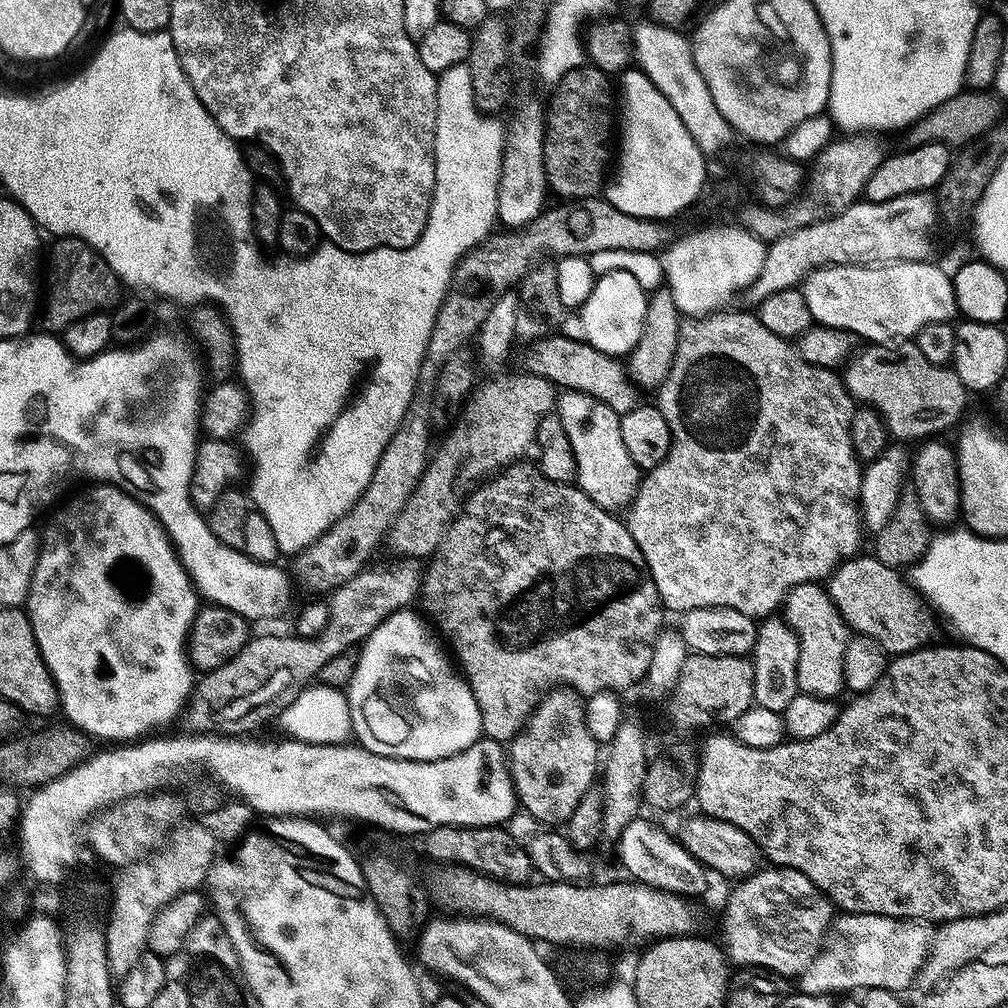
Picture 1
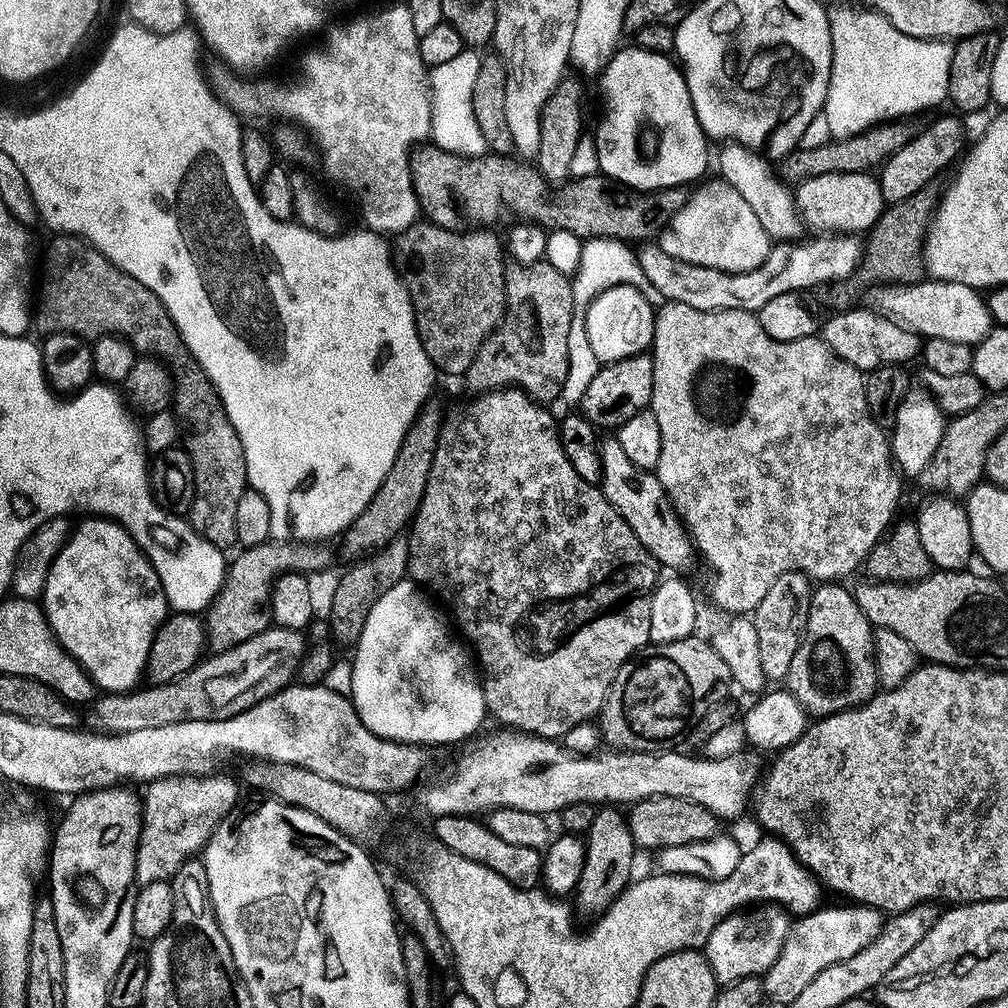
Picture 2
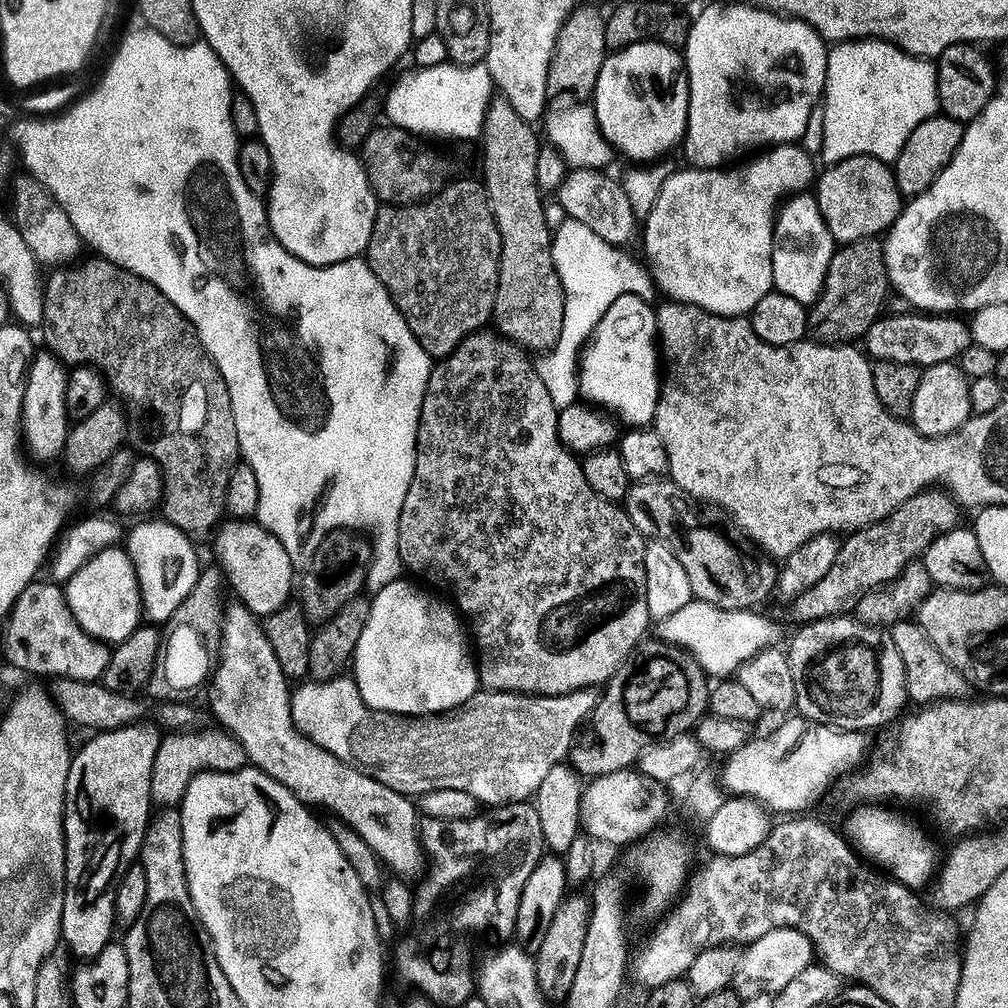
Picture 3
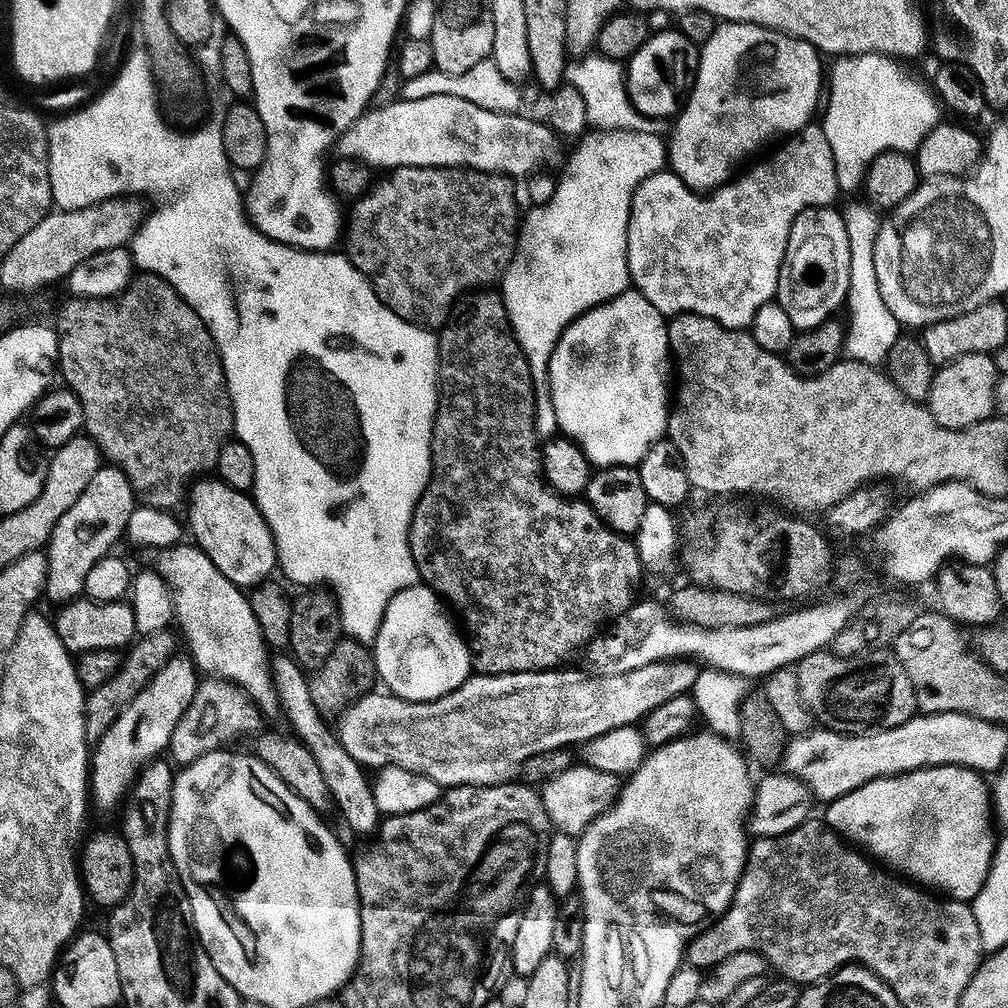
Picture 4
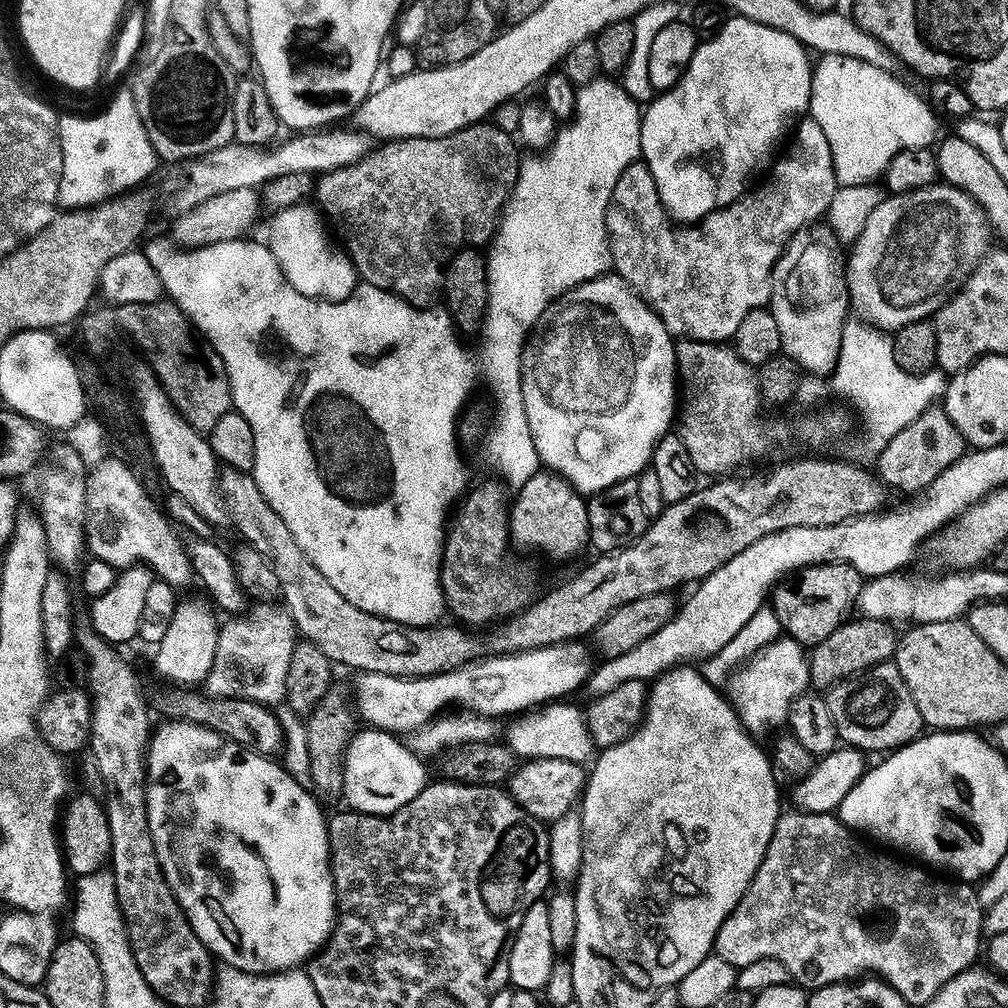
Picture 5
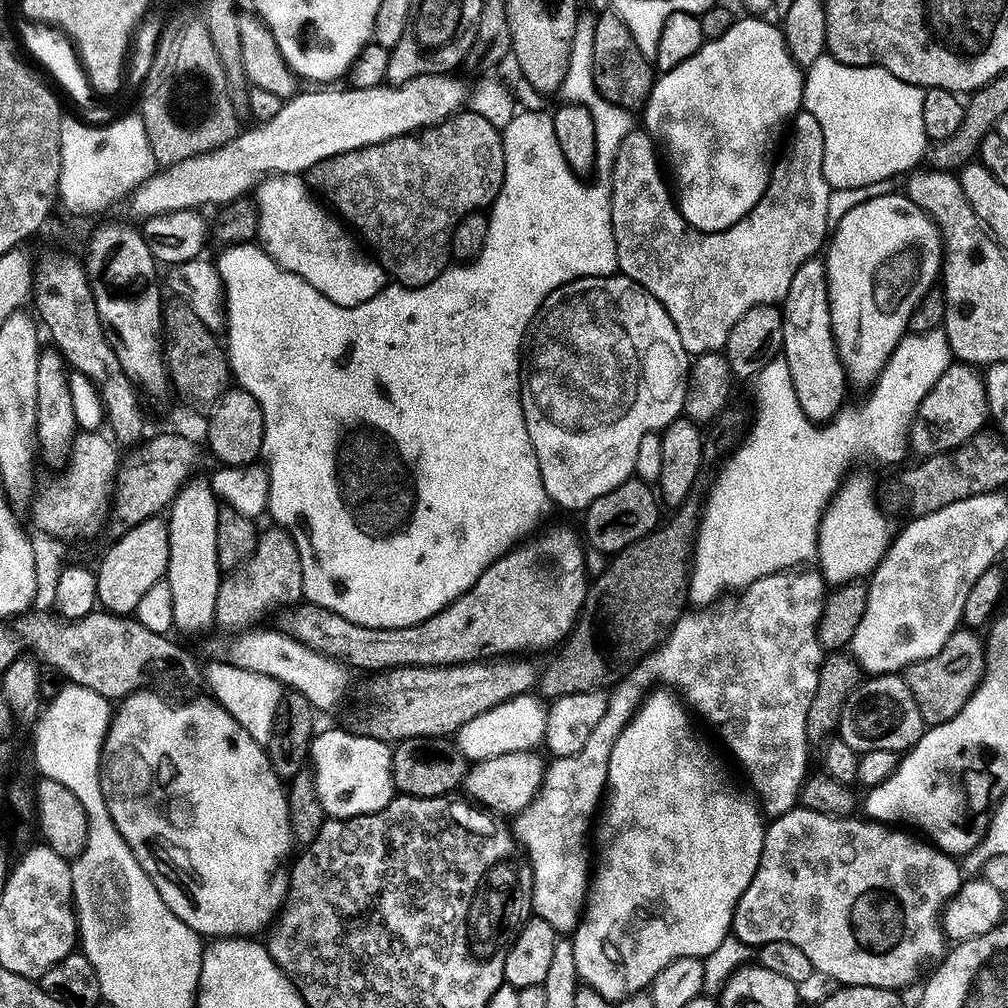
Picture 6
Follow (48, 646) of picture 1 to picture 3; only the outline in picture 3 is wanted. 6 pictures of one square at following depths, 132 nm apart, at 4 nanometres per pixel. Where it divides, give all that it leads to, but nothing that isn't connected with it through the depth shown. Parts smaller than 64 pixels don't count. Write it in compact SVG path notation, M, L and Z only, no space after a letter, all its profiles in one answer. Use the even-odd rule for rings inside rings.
M117 546L102 550L86 566L82 566L63 585L64 597L79 622L81 628L96 640L119 642L130 638L130 634L142 624L142 609L140 606L140 587L136 584L136 570L132 566L129 553L123 547Z

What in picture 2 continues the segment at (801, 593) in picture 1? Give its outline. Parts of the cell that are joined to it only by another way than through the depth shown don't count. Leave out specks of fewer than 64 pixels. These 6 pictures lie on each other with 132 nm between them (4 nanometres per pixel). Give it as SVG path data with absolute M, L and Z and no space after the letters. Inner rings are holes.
M820 582L812 589L804 635L790 662L787 691L798 698L809 717L819 718L856 708L878 691L873 660L873 627L858 606L855 595L840 582Z

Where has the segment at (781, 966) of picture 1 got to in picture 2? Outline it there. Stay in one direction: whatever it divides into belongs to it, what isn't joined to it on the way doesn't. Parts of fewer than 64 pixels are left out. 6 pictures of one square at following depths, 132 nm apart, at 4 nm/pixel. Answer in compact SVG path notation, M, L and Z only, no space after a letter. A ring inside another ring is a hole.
M767 903L759 906L749 906L741 911L731 912L729 916L722 918L722 922L718 922L718 926L711 932L710 938L707 939L704 947L705 956L707 961L710 962L717 985L723 986L749 975L763 977L764 973L770 970L770 966L778 958L778 954L788 937L789 927L789 913L778 904ZM731 924L752 924L752 948L748 944L736 944L731 948L724 941L724 931ZM751 956L752 965L748 968L748 959Z

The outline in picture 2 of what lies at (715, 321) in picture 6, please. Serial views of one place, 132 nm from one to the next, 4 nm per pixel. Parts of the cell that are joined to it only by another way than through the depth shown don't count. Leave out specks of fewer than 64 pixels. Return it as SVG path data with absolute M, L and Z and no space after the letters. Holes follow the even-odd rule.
M705 179L699 185L701 188L691 193L688 204L682 206L659 233L659 246L683 263L717 268L722 272L754 270L768 256L768 232L762 222L758 222L754 210L750 210L750 202L746 202L746 198L742 198L742 194L724 179L715 179Z

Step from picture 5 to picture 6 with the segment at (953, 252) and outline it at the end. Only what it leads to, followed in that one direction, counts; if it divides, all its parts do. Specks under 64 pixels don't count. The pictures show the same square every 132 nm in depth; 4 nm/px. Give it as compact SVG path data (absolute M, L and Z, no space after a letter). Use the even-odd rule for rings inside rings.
M893 194L890 196L870 198L866 202L862 202L862 206L854 206L849 210L849 212L834 225L834 231L831 233L830 239L826 244L826 253L827 252L828 256L826 255L826 259L824 260L824 273L828 275L830 326L834 334L836 352L839 354L840 360L844 364L847 379L851 381L853 385L856 383L864 384L863 386L871 386L876 383L876 380L880 377L880 371L884 369L887 360L891 358L893 350L895 350L900 340L903 339L908 332L908 319L914 310L914 306L918 306L920 299L941 279L944 241L940 238L938 226L921 208L914 206L914 202L910 202L907 196L903 194Z

